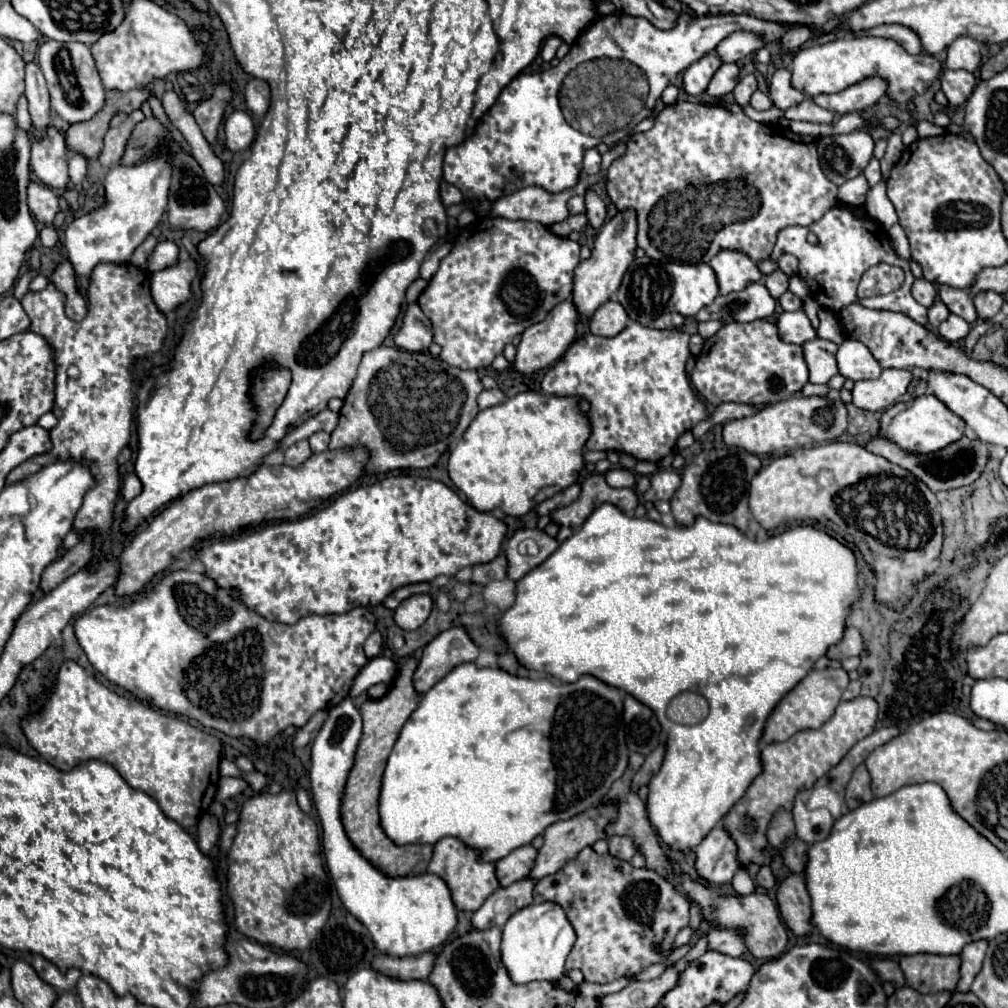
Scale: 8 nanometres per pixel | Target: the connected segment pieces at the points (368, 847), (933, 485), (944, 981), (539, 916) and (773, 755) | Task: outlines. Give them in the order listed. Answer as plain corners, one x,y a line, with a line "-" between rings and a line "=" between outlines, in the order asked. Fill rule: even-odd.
408,658
400,666
400,672
398,672
390,692
386,696
382,696
380,700
366,700
360,706
360,714
362,714
362,720
364,720
364,736
358,744
356,762
354,762
354,768
350,770
346,790
344,790
344,798
342,798
342,822
344,822
348,838
362,852
362,856
368,858
386,876
424,874
426,868
428,868
428,862
432,858
432,848
434,848
430,844
412,844
406,850
406,846
394,844
384,834
384,830
380,826
380,814
378,814
380,786
382,786
382,774
384,774
386,760
392,752
392,746
396,744
396,738
398,738
404,722
410,718
410,714
418,708
418,702
420,702
420,694
416,692
414,682
412,682
416,668
418,668
418,660
=
872,438
866,448
874,454
884,456
886,460
910,470
916,478
920,478
930,490
950,490
950,488
960,488
960,486
968,486
972,484
982,468
986,466
986,460
990,456
988,444
978,442
978,440
968,440
968,438
960,438
958,442
934,452
934,454
908,454
904,450
900,450
894,442
884,440
884,438
=
914,954
902,956
900,968
904,972
906,984
920,994
932,994
940,990
954,990
958,982
960,956
934,956
934,954
=
556,902
530,904
510,916
502,928
502,962
516,984
534,980
558,982
564,974
564,962
574,946
574,940
574,928
=
856,698
850,702
840,702
836,714
818,730
802,730
796,732
786,742
768,744
762,748
764,772
750,784
746,794
730,808
730,812
722,818
722,828
736,842
736,862
742,868
750,864
768,866
774,860
774,854
768,854
770,842
766,838
766,830
772,824
778,810
792,810
794,796
800,788
812,788
818,778
822,778
830,768
834,768
848,750
862,738
874,732
878,718
878,704
872,698

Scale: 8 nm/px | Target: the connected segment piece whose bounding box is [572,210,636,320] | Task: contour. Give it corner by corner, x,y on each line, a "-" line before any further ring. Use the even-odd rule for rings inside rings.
624,210
602,226
602,230
596,236
592,256
580,262
578,268
574,270
572,302
578,310
580,320
590,320
596,308
606,300
610,300
610,296
618,290
624,272
634,260
634,250
636,250
636,214
632,210

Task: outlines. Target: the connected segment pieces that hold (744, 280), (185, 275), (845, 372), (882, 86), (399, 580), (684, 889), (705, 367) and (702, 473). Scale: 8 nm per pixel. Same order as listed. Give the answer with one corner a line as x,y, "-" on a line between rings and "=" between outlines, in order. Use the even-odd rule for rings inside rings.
720,250
720,254
710,260
710,266
716,272
720,294
742,290
764,276
758,262
752,262
752,258
740,254
740,250
=
186,260
186,262
176,262
174,266
170,266
170,268
162,270
162,272
152,274
152,276
162,276
158,280
152,278
150,292
152,292
152,298
154,298
156,306
164,314
188,300
190,284
196,278
196,272
198,272
196,262
=
846,338
840,348
838,348
838,368
844,378
852,380
868,380
868,378
878,378
882,368
872,358
872,352
862,344
856,342
854,338
=
872,76
842,92
812,96
812,102
842,116
842,114
862,112
862,110
870,108
884,92
886,92
886,82
878,76
=
389,476
380,480
380,482
358,486
354,490
348,490
348,492
340,494
332,504
326,506
324,510
318,510
312,516
306,516
306,518
300,518
300,520
281,520
275,524
265,524
260,530
239,534
238,537
214,540
198,552
198,558
204,562
206,574
218,586
222,586
222,588
236,586
238,588
236,596
248,608
256,610
260,616
264,616
268,620
282,622
282,624
294,624
296,620
300,620
302,616
308,616
308,614
344,614
344,612
350,612
356,606
366,606
366,608
368,606
378,606
386,600
386,596
390,596
400,586
414,584
414,582
430,582
430,580
434,580
436,576
442,576
442,574
454,576
464,566
476,566
476,564
490,562
498,556
498,550
500,550
500,544
502,544
504,536
506,536
506,524
502,520
494,518
488,512
480,512
480,510
472,508
446,484
430,480
430,478
420,478
420,476
=
684,876
684,882
676,884
676,888
686,898
694,898
698,902
700,912
708,922
718,924
722,928
744,928
748,952
752,956
770,960
784,952
784,924
776,910
776,902
770,900
768,896
756,894
756,892
750,896
720,896
720,894
714,894
710,888
698,882
692,882
688,876
=
732,322
722,326
712,338
704,342
704,350
696,358
690,380
696,392
712,406
722,402
738,402
762,408
800,392
808,382
808,366
804,362
802,346
780,340
778,328
772,322
=
718,448
704,450
682,470
682,484
670,500
672,516
678,524
690,526
696,516
704,516
712,522
732,524
746,532
750,510
748,510
748,486
752,476
760,470
760,458
742,448

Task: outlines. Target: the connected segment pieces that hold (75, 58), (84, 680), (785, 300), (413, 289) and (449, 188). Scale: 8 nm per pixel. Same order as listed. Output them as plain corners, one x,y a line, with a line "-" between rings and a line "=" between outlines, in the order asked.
44,40
38,46
38,64
42,68
42,74
46,78
48,90
50,90
50,102
52,108
58,112
60,118
66,122
84,122
90,120
104,104
104,86
98,76
98,70
94,66
94,58
90,54
90,48
82,42
56,42
56,40
=
66,660
58,670
58,684
50,696
48,706
40,714
34,714
28,720
24,720
22,728
26,732
28,742
38,750
38,754
58,770
68,772
76,764
88,760
104,760
112,764
132,788
142,790
150,798
154,798
162,812
168,818
176,820
182,828
198,824
200,816
216,798
216,786
220,780
218,764
222,750
220,740
216,736
184,722
182,718
160,714
144,706
140,700
118,696
104,684
96,682
96,678
86,674
86,670
72,660
=
792,292
782,294
782,296
778,298
778,302
780,302
780,306
782,306
784,310
802,310
802,300
800,300
798,296
794,296
=
418,278
416,282
412,282
412,286
406,290
406,300
408,300
408,304
412,304
412,302
416,302
418,300
418,296
422,294
422,290
428,286
428,282
426,280
422,280
422,278
=
442,182
442,184
440,184
440,198
442,198
442,204
444,204
446,208
450,208
452,204
460,204
460,202
464,200
462,192
460,192
456,186
448,184
448,182

